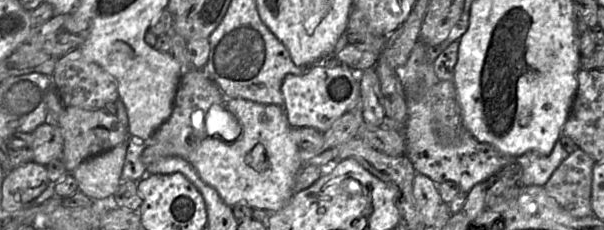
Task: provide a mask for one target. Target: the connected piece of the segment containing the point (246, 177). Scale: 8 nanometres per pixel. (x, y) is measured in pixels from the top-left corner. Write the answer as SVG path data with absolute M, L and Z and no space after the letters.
M241 98L226 99L225 107L234 116L241 127L241 133L232 142L226 142L219 137L198 138L193 142L189 139L189 148L174 146L168 142L149 142L141 155L141 161L146 166L161 157L179 156L188 161L200 178L216 189L223 201L230 207L243 203L251 208L276 212L283 208L294 195L294 182L297 173L302 168L300 149L291 138L291 129L283 106L262 104Z

